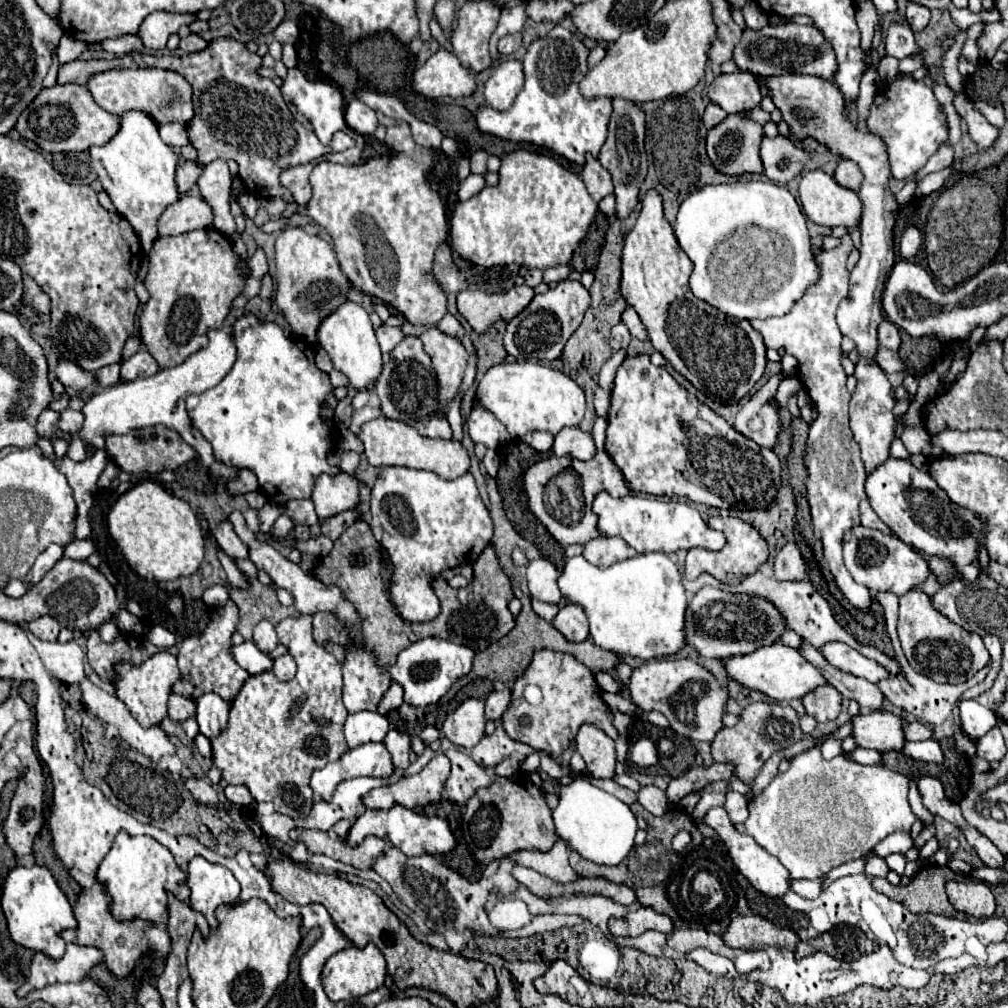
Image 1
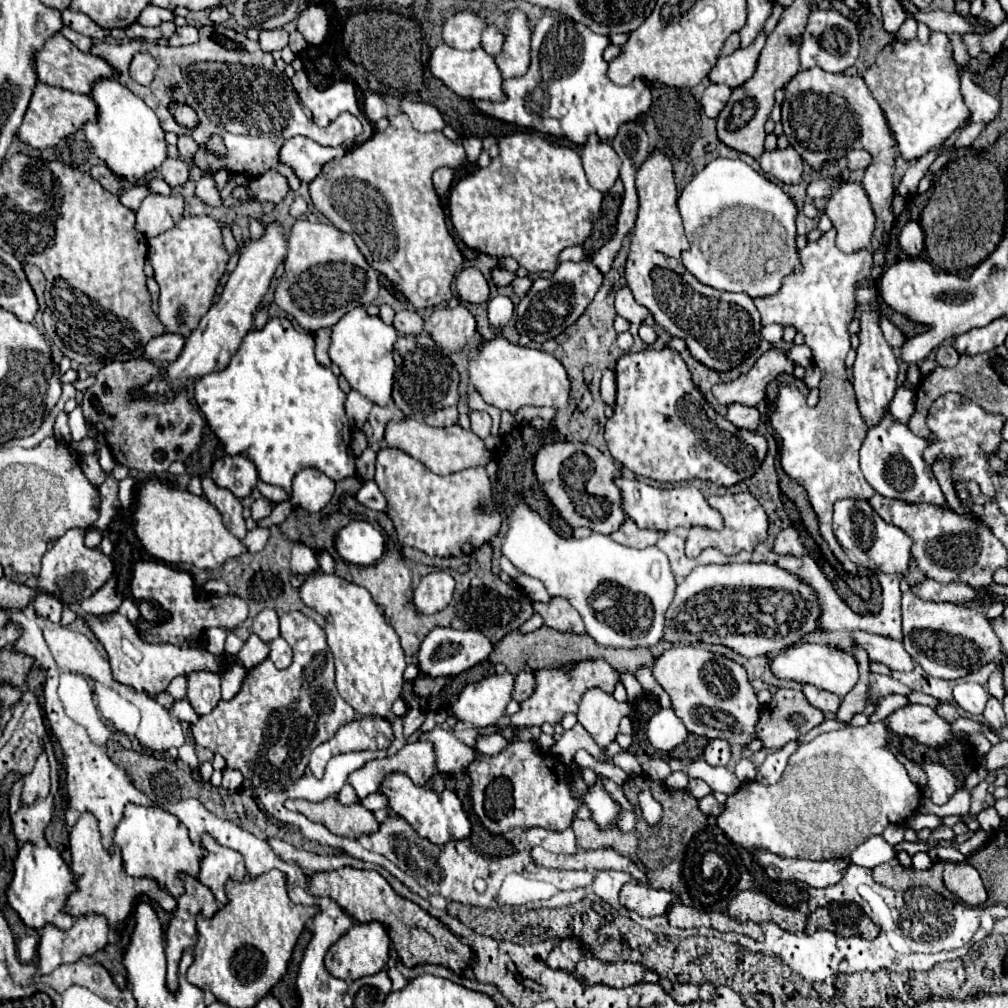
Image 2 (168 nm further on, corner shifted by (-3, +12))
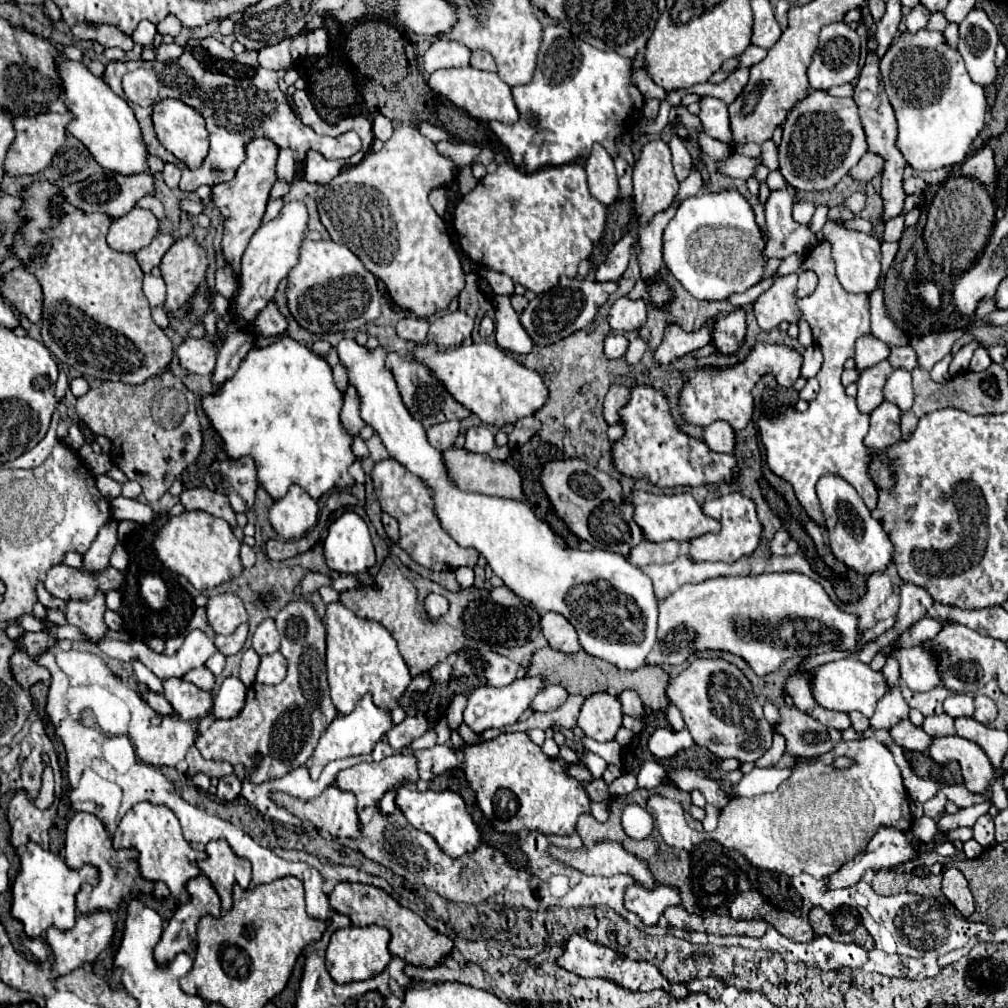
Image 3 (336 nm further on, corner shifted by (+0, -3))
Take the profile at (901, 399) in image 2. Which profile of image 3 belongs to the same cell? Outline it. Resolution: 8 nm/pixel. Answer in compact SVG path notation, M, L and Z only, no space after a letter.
M893 369L889 379L885 381L883 395L887 401L895 403L901 411L909 411L913 405L913 385L911 373L905 369Z

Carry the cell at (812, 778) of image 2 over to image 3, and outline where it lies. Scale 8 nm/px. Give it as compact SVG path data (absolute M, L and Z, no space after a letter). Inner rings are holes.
M875 739L839 743L833 751L821 755L821 761L811 763L811 765L799 765L793 771L793 775L785 783L781 783L777 787L777 791L773 791L773 793L761 793L751 799L731 797L729 803L723 807L723 811L719 815L717 831L713 831L713 833L697 833L691 827L687 827L681 805L673 799L663 797L663 795L651 795L647 799L647 809L653 813L653 819L657 823L657 829L661 833L663 841L671 847L689 851L705 839L723 839L721 841L723 847L737 849L755 867L779 871L789 877L795 877L799 873L809 873L815 879L827 877L827 875L839 871L843 867L843 863L847 863L849 859L855 859L855 855L859 855L867 847L869 839L875 835L875 831L879 827L893 825L901 831L907 831L913 821L913 817L909 813L909 797L903 787L901 771L899 771L897 763L893 761L893 755L889 753L889 749ZM841 755L853 757L857 761L857 765L843 769L843 771L829 767L829 763Z

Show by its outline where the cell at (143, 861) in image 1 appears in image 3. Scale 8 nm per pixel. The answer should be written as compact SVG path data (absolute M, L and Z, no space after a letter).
M149 801L137 803L121 819L121 823L119 823L117 831L115 831L115 837L113 837L113 845L117 849L119 847L133 847L133 849L137 849L139 851L137 863L139 863L143 879L165 881L177 901L181 901L181 903L189 901L187 881L197 877L201 871L197 867L195 849L183 839L179 819L175 817L175 813L169 807L155 805L155 803L149 803Z

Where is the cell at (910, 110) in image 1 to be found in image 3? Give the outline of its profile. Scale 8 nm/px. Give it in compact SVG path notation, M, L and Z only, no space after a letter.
M919 29L917 33L901 33L901 37L887 49L883 59L879 61L879 71L885 85L885 93L895 109L895 119L899 125L895 145L903 153L905 161L915 171L933 171L939 167L963 163L967 153L971 151L973 139L985 125L987 99L983 87L979 83L973 83L973 79L969 77L959 51L947 45L945 35L941 31L929 29Z

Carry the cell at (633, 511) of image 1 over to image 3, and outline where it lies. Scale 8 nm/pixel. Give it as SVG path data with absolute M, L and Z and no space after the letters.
M643 493L635 497L635 523L643 529L645 539L649 541L691 541L695 537L717 533L721 529L721 523L713 517L707 517L699 503L689 493L677 493L677 495L655 495L655 493Z

